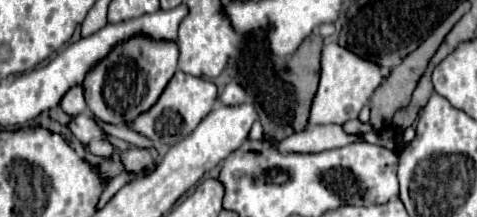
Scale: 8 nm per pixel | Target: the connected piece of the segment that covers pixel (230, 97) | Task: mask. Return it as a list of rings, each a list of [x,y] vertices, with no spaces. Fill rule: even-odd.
[[[235,81],[229,83],[225,91],[219,95],[219,101],[225,105],[239,105],[239,103],[245,103],[245,99],[247,99],[245,89],[241,85],[235,85]]]

